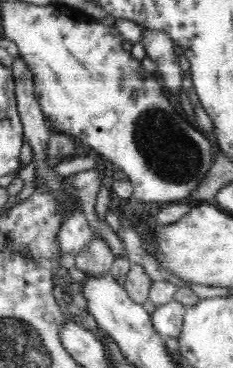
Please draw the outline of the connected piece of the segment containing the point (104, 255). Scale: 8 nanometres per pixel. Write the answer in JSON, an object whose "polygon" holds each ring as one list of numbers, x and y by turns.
{"polygon":[[95,235,95,238,76,256,76,267,85,275,104,275,109,273,114,259,115,256,107,241]]}

